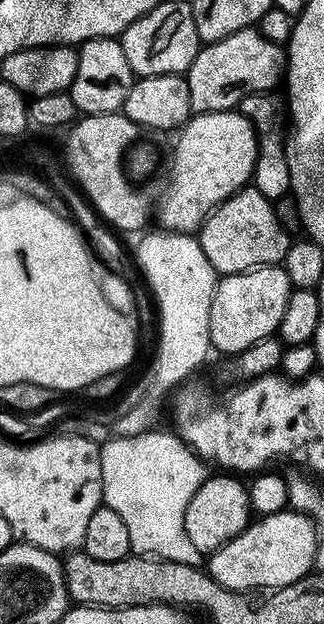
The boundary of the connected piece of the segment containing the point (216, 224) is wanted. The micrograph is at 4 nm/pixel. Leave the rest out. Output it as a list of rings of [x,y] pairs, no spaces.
[[[252,184],[246,189],[236,192],[226,202],[221,202],[208,215],[202,229],[197,231],[196,237],[198,243],[204,248],[204,256],[208,256],[212,268],[222,276],[239,274],[242,272],[242,266],[250,270],[252,269],[250,262],[254,262],[258,267],[281,263],[285,259],[292,241],[291,235],[287,234],[286,229],[276,220],[271,199],[265,198]]]

